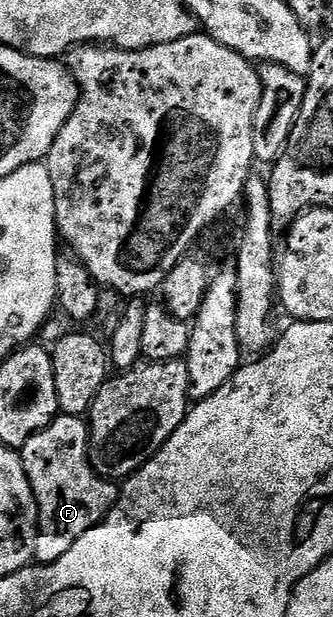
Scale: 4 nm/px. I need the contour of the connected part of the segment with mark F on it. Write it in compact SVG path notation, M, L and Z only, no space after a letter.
M58 414L56 419L47 425L47 429L39 429L27 441L27 445L19 448L21 464L27 473L27 481L35 493L37 502L37 544L35 559L38 564L54 563L95 525L99 525L107 517L107 513L115 504L119 487L112 479L100 475L89 460L89 425L82 416Z

